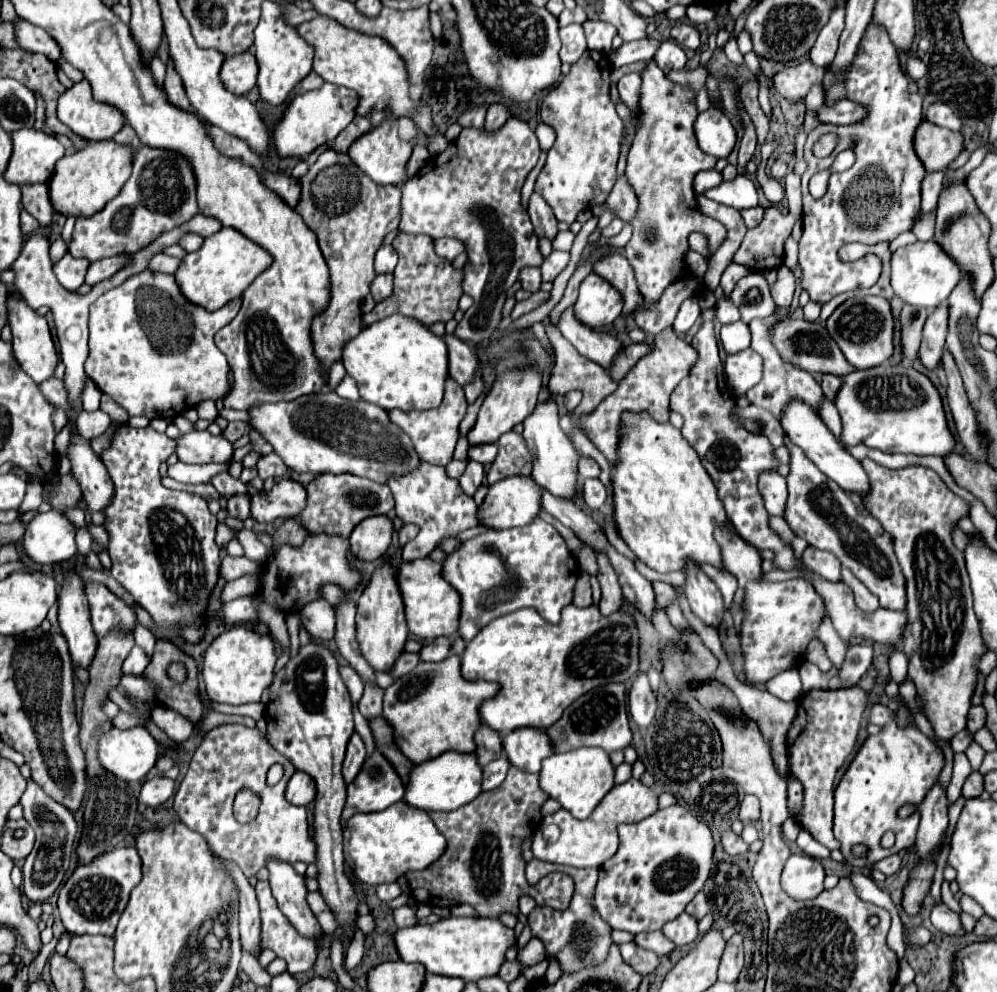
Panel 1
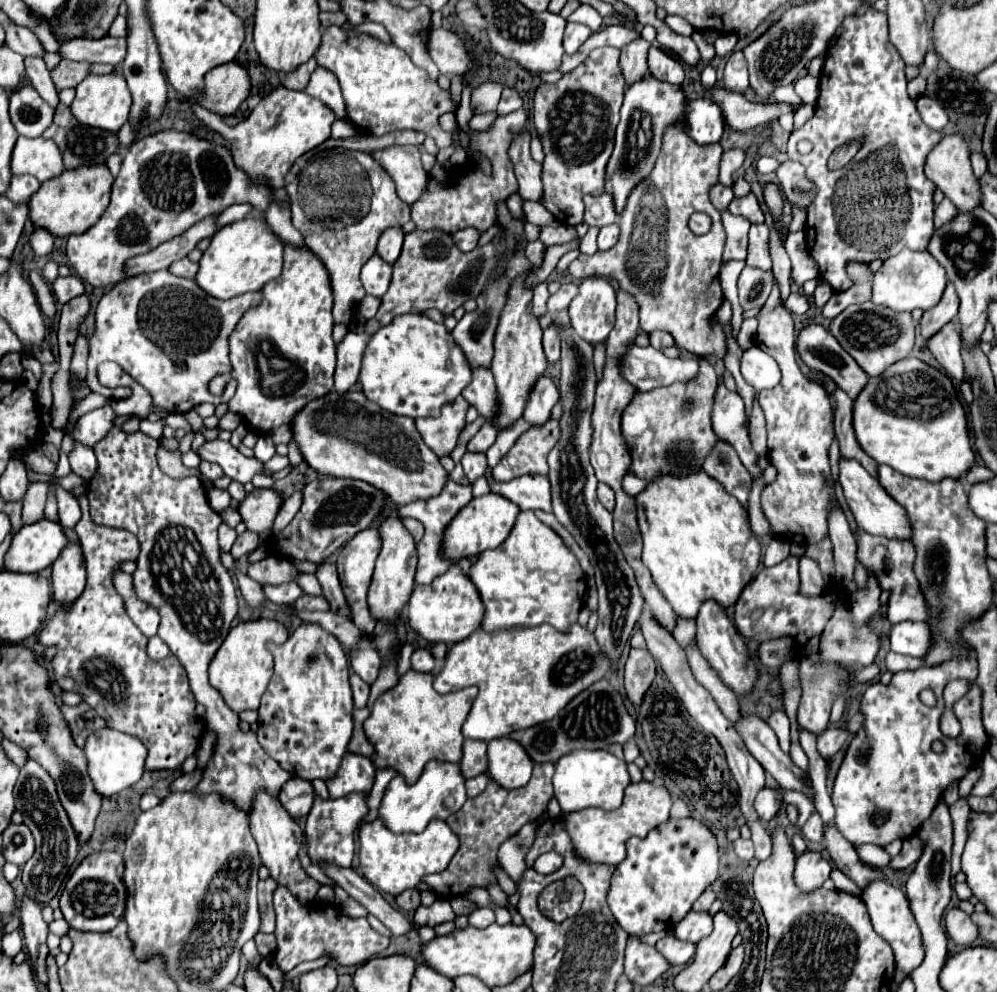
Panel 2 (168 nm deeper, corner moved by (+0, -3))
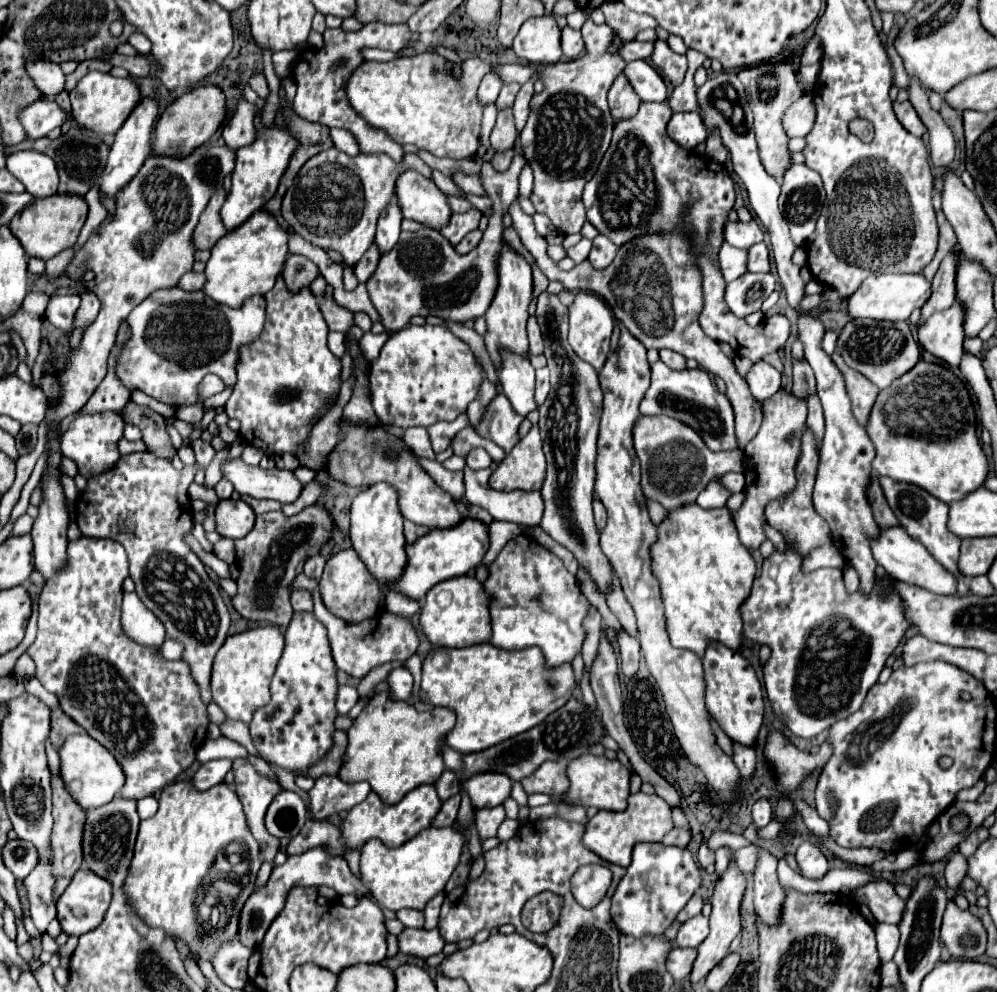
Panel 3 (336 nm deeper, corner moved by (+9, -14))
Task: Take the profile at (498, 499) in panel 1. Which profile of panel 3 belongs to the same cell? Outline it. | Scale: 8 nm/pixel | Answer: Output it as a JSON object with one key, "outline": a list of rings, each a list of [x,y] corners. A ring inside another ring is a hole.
{"outline":[[[464,518],[452,528],[434,528],[414,544],[406,548],[408,552],[408,566],[402,578],[392,586],[392,590],[402,590],[406,596],[412,596],[414,600],[422,600],[424,594],[438,582],[464,576],[468,570],[476,568],[490,546],[490,534],[488,524],[484,524],[478,518]]]}

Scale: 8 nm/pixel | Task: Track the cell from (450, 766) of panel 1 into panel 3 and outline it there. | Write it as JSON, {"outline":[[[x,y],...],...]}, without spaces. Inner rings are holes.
{"outline":[[[424,784],[424,786],[410,790],[398,804],[392,804],[392,806],[384,804],[376,792],[370,792],[368,798],[358,804],[358,808],[352,808],[344,816],[340,828],[328,822],[306,822],[300,834],[290,840],[288,854],[302,854],[314,846],[328,846],[332,854],[342,854],[344,852],[342,846],[354,848],[356,844],[364,844],[370,838],[378,838],[386,846],[400,846],[408,842],[410,838],[414,838],[416,834],[420,834],[422,830],[430,828],[432,820],[440,812],[440,806],[442,806],[442,800],[438,798],[436,788],[432,784]]]}

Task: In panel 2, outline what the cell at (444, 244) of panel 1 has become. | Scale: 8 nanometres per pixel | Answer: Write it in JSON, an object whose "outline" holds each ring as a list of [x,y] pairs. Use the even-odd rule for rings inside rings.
{"outline":[[[467,227],[467,229],[461,229],[461,231],[453,233],[453,239],[455,239],[455,243],[461,251],[473,251],[477,247],[479,237],[481,237],[481,233],[473,227]]]}

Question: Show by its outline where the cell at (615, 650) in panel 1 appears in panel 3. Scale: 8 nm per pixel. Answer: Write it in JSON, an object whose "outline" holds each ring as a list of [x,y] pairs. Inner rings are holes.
{"outline":[[[488,642],[474,644],[468,648],[434,648],[428,652],[422,664],[422,700],[432,706],[448,706],[456,712],[456,728],[446,736],[446,744],[460,754],[480,752],[484,748],[496,746],[512,736],[518,736],[534,726],[538,726],[548,714],[562,708],[576,690],[576,676],[572,664],[560,664],[556,668],[548,668],[544,654],[540,648],[524,648],[520,652],[500,650]]]}

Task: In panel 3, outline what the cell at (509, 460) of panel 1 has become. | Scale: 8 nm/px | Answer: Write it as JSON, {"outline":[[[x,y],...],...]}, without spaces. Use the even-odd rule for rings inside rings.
{"outline":[[[536,426],[506,454],[500,466],[490,476],[494,490],[540,490],[546,464],[542,452],[542,438]]]}

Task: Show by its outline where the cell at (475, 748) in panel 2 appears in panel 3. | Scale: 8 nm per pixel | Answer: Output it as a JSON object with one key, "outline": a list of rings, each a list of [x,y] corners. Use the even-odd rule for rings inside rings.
{"outline":[[[444,770],[444,774],[440,776],[440,780],[438,780],[434,786],[436,786],[436,790],[438,790],[440,800],[448,800],[450,796],[458,794],[458,790],[460,790],[458,778],[456,778],[456,772],[454,772],[454,770]]]}

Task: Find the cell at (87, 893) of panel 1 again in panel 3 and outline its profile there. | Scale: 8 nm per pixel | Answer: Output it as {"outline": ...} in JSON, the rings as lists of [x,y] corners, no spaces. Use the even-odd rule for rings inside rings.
{"outline":[[[80,868],[74,874],[72,882],[68,884],[68,888],[64,890],[64,894],[56,902],[58,922],[60,922],[62,930],[68,936],[82,936],[82,934],[98,928],[100,922],[104,920],[106,912],[108,912],[110,900],[112,900],[112,884],[106,878],[102,878],[102,876],[96,876],[92,870]]]}

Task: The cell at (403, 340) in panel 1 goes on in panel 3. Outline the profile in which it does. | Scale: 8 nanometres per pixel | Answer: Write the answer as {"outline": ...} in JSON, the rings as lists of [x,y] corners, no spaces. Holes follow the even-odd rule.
{"outline":[[[408,324],[400,332],[394,332],[380,350],[380,356],[370,362],[370,402],[378,416],[378,420],[386,426],[396,428],[410,428],[410,426],[432,426],[440,420],[454,420],[460,412],[466,410],[476,396],[480,386],[480,372],[476,358],[466,342],[458,340],[448,328],[442,326],[412,326]]]}

